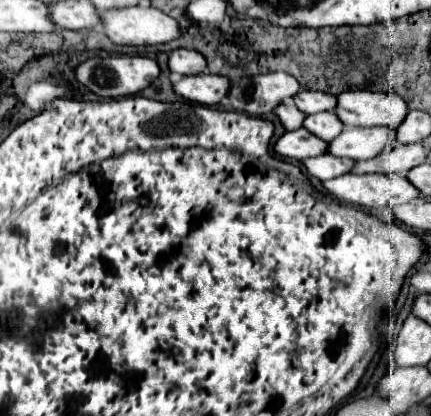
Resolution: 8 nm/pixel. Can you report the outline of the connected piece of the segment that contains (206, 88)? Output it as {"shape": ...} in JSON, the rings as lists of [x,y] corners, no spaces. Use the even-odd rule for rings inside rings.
{"shape":[[[198,74],[198,76],[180,76],[174,80],[174,90],[182,98],[202,104],[202,106],[216,106],[228,96],[230,80],[216,74]]]}

